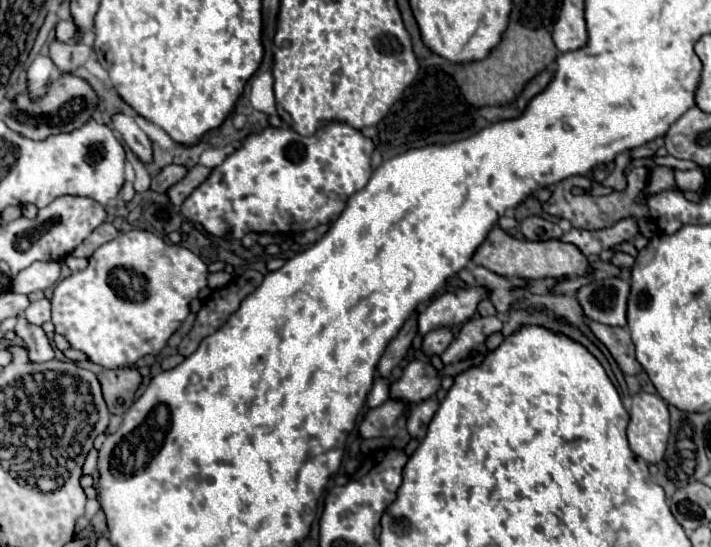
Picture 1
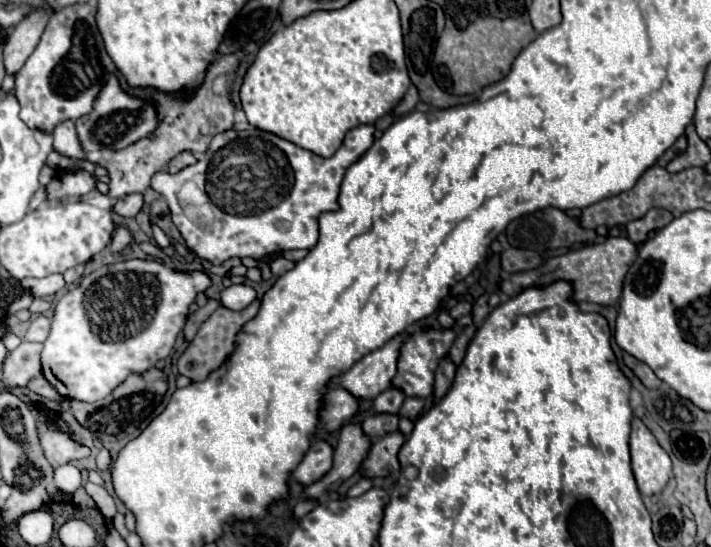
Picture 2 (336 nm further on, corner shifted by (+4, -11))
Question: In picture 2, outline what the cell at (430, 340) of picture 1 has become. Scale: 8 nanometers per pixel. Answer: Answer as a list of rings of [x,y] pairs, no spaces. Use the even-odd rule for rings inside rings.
[[[390,388],[390,390],[386,390],[384,394],[380,394],[380,396],[374,400],[374,410],[376,410],[378,414],[384,414],[384,412],[388,412],[388,414],[398,414],[402,402],[404,402],[404,394],[402,394],[400,390],[396,390],[396,388]]]

